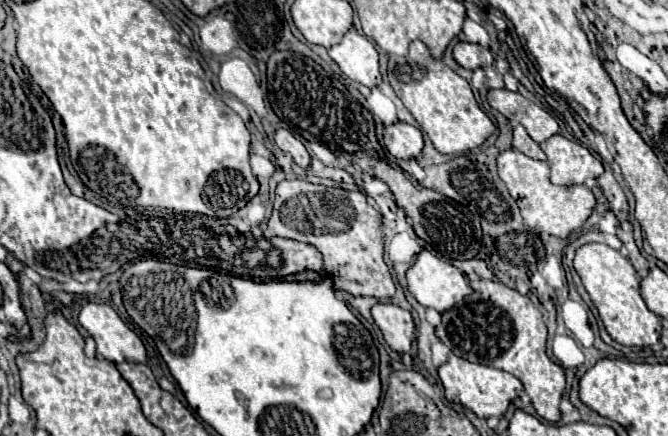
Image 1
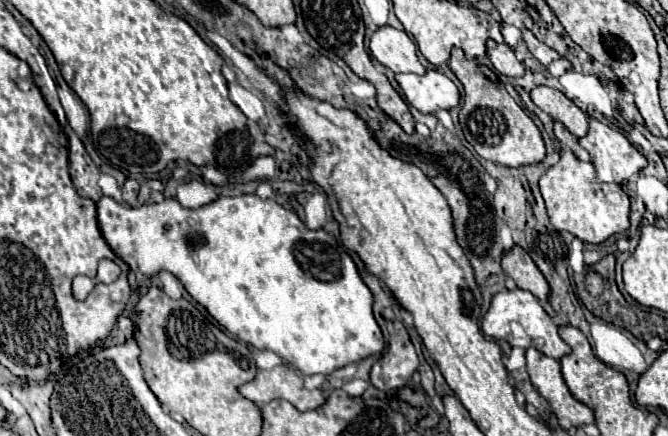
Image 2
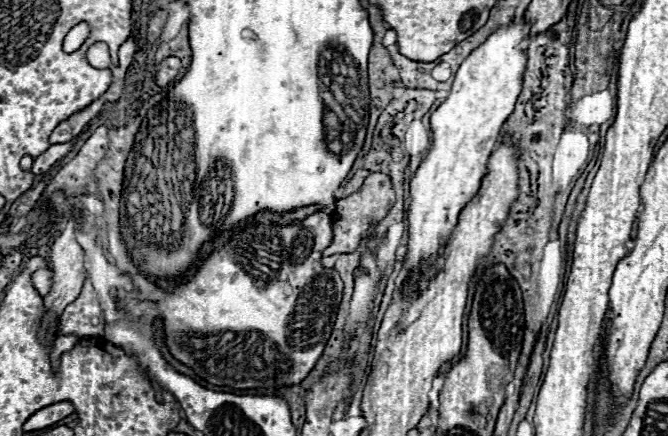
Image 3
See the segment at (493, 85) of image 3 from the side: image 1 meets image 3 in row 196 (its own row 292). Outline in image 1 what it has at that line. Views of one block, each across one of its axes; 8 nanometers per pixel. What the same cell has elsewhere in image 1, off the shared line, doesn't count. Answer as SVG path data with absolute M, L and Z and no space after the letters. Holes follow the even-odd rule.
M422 250L422 252L418 254L416 262L406 270L406 282L408 282L408 292L410 292L422 306L434 308L434 310L438 310L438 312L450 310L454 304L462 302L468 294L472 294L472 288L470 288L468 280L464 278L464 274L462 274L456 266L452 266L452 264L436 258L434 254L430 254L428 250Z

